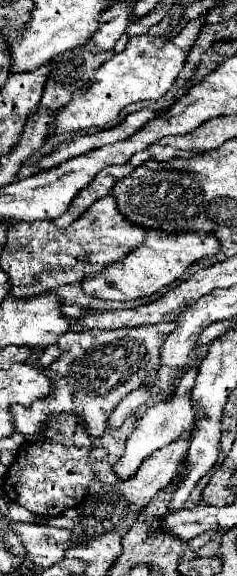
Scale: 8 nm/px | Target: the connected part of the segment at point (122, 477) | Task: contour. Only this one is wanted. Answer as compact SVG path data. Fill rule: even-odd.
M189 368L179 384L177 384L177 392L173 394L173 400L167 400L167 402L161 402L161 404L151 404L145 412L143 418L137 420L137 426L135 430L129 434L127 438L127 446L125 446L125 454L121 456L121 460L115 464L115 474L117 474L117 482L125 482L129 480L141 466L143 460L147 460L155 450L171 444L171 442L177 442L179 438L185 440L191 432L191 426L193 426L193 410L191 410L191 404L189 404L189 392L195 384L195 376L197 376L197 368Z

